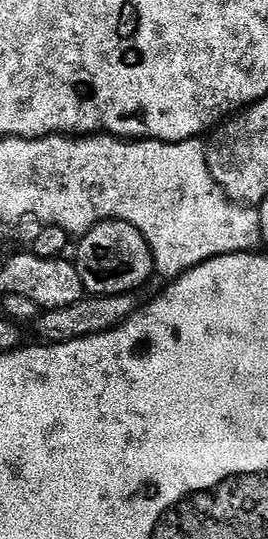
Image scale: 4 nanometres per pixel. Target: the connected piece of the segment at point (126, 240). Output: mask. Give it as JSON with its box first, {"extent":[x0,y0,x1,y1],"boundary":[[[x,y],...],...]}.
{"extent":[76,220,155,296],"boundary":[[[106,220],[103,224],[97,224],[77,244],[76,267],[82,287],[89,295],[115,296],[125,292],[134,294],[149,276],[155,275],[154,255],[144,234],[140,234],[136,226],[123,220]]]}

